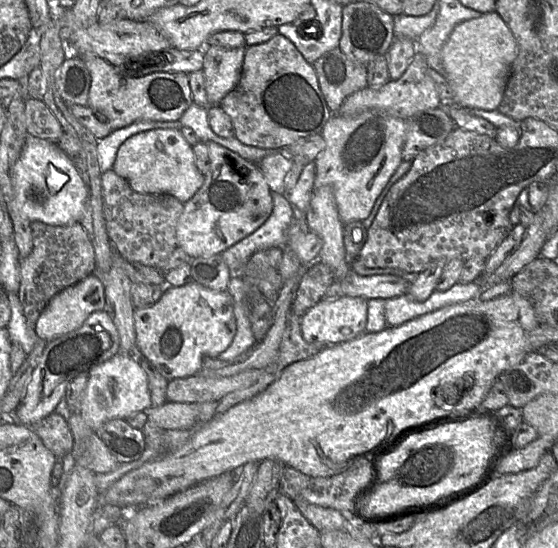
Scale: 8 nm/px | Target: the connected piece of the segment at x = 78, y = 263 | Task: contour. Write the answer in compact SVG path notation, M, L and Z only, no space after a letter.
M32 221L30 225L33 250L20 262L19 298L27 324L36 328L37 321L51 298L94 273L96 266L91 239L79 222L52 226L41 221Z

